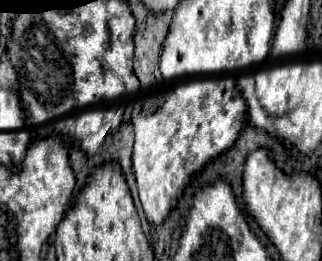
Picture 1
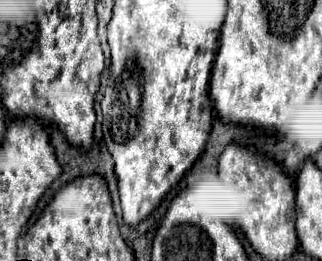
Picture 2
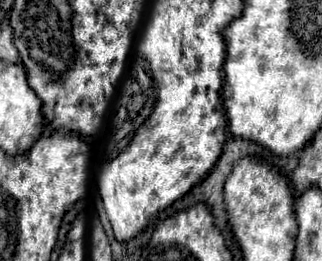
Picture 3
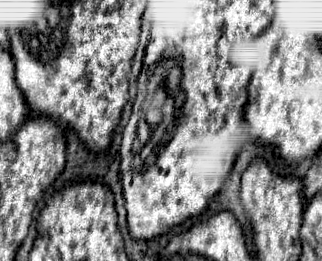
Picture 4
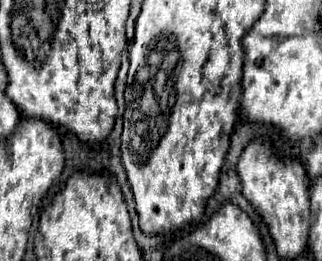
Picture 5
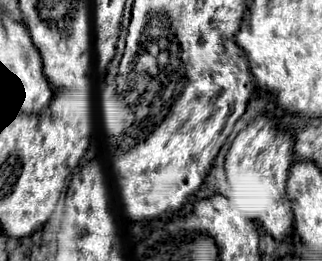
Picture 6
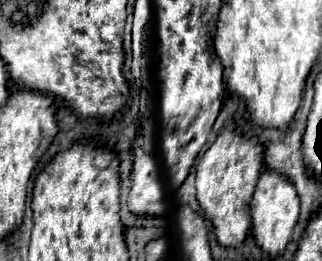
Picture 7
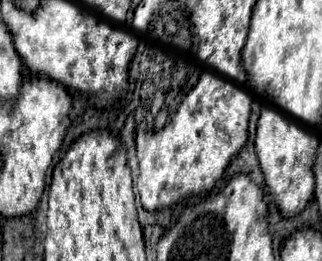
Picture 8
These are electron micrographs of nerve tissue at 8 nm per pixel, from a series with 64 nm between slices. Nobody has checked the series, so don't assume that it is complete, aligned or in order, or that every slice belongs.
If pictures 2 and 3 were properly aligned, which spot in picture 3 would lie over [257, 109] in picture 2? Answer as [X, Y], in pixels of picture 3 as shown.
[267, 137]

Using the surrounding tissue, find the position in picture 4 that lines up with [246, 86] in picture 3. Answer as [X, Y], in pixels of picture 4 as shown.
[265, 98]

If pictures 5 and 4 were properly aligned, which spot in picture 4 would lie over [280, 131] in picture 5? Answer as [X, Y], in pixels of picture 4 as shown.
[283, 140]

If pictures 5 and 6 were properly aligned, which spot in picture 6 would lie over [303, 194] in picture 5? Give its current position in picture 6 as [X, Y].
[285, 181]

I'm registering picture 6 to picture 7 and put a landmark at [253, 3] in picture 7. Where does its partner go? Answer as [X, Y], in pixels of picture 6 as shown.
[280, 1]

